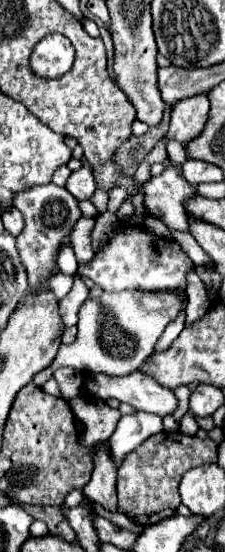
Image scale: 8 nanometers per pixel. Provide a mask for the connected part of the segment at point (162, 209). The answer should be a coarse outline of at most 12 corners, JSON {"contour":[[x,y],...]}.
{"contour":[[174,166],[144,186],[144,208],[170,230],[188,232],[182,202],[196,188]]}

